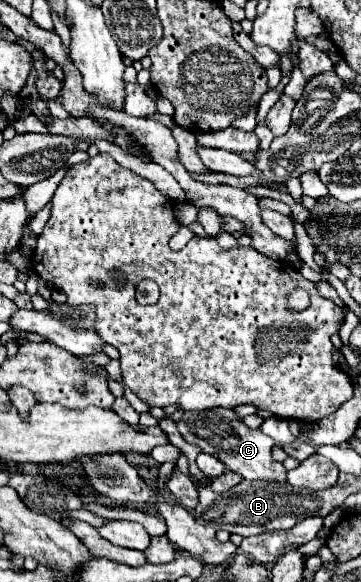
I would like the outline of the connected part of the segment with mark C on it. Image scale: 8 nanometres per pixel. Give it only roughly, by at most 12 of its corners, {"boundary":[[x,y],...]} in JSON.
{"boundary":[[212,410],[184,412],[186,442],[244,480],[286,482],[274,440]]}

